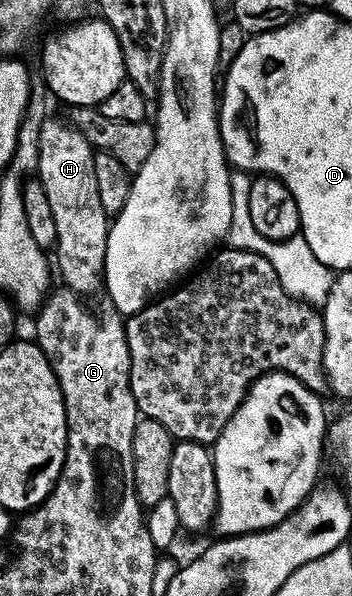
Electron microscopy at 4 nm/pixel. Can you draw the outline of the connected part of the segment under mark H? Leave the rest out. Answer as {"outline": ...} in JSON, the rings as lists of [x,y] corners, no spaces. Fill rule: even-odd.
{"outline":[[[51,116],[44,119],[41,134],[38,136],[38,162],[35,165],[35,174],[45,189],[45,195],[49,197],[49,207],[53,209],[53,219],[57,221],[53,260],[57,265],[58,275],[59,272],[63,275],[62,283],[66,287],[80,294],[95,292],[98,288],[100,291],[105,250],[107,249],[109,217],[107,211],[101,207],[101,198],[97,194],[94,153],[88,140],[70,123],[55,120]]]}

